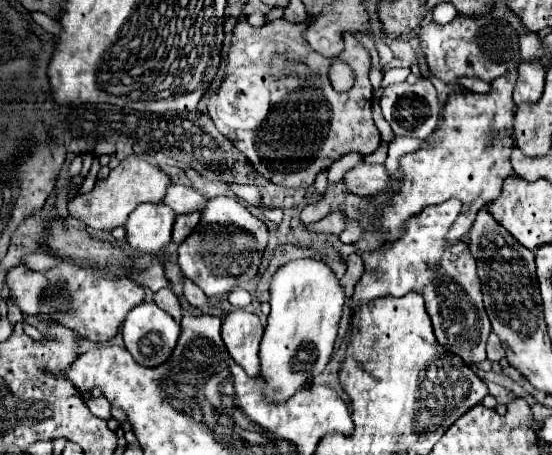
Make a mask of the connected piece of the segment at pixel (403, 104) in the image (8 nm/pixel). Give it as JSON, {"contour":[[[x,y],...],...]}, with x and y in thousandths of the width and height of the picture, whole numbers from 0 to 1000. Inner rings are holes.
{"contour":[[[761,174],[757,182],[714,182],[696,200],[696,213],[688,218],[688,235],[696,248],[696,262],[707,270],[710,288],[725,301],[750,301],[750,305],[772,305],[793,270],[797,253],[797,226],[786,187],[775,174]]]}

